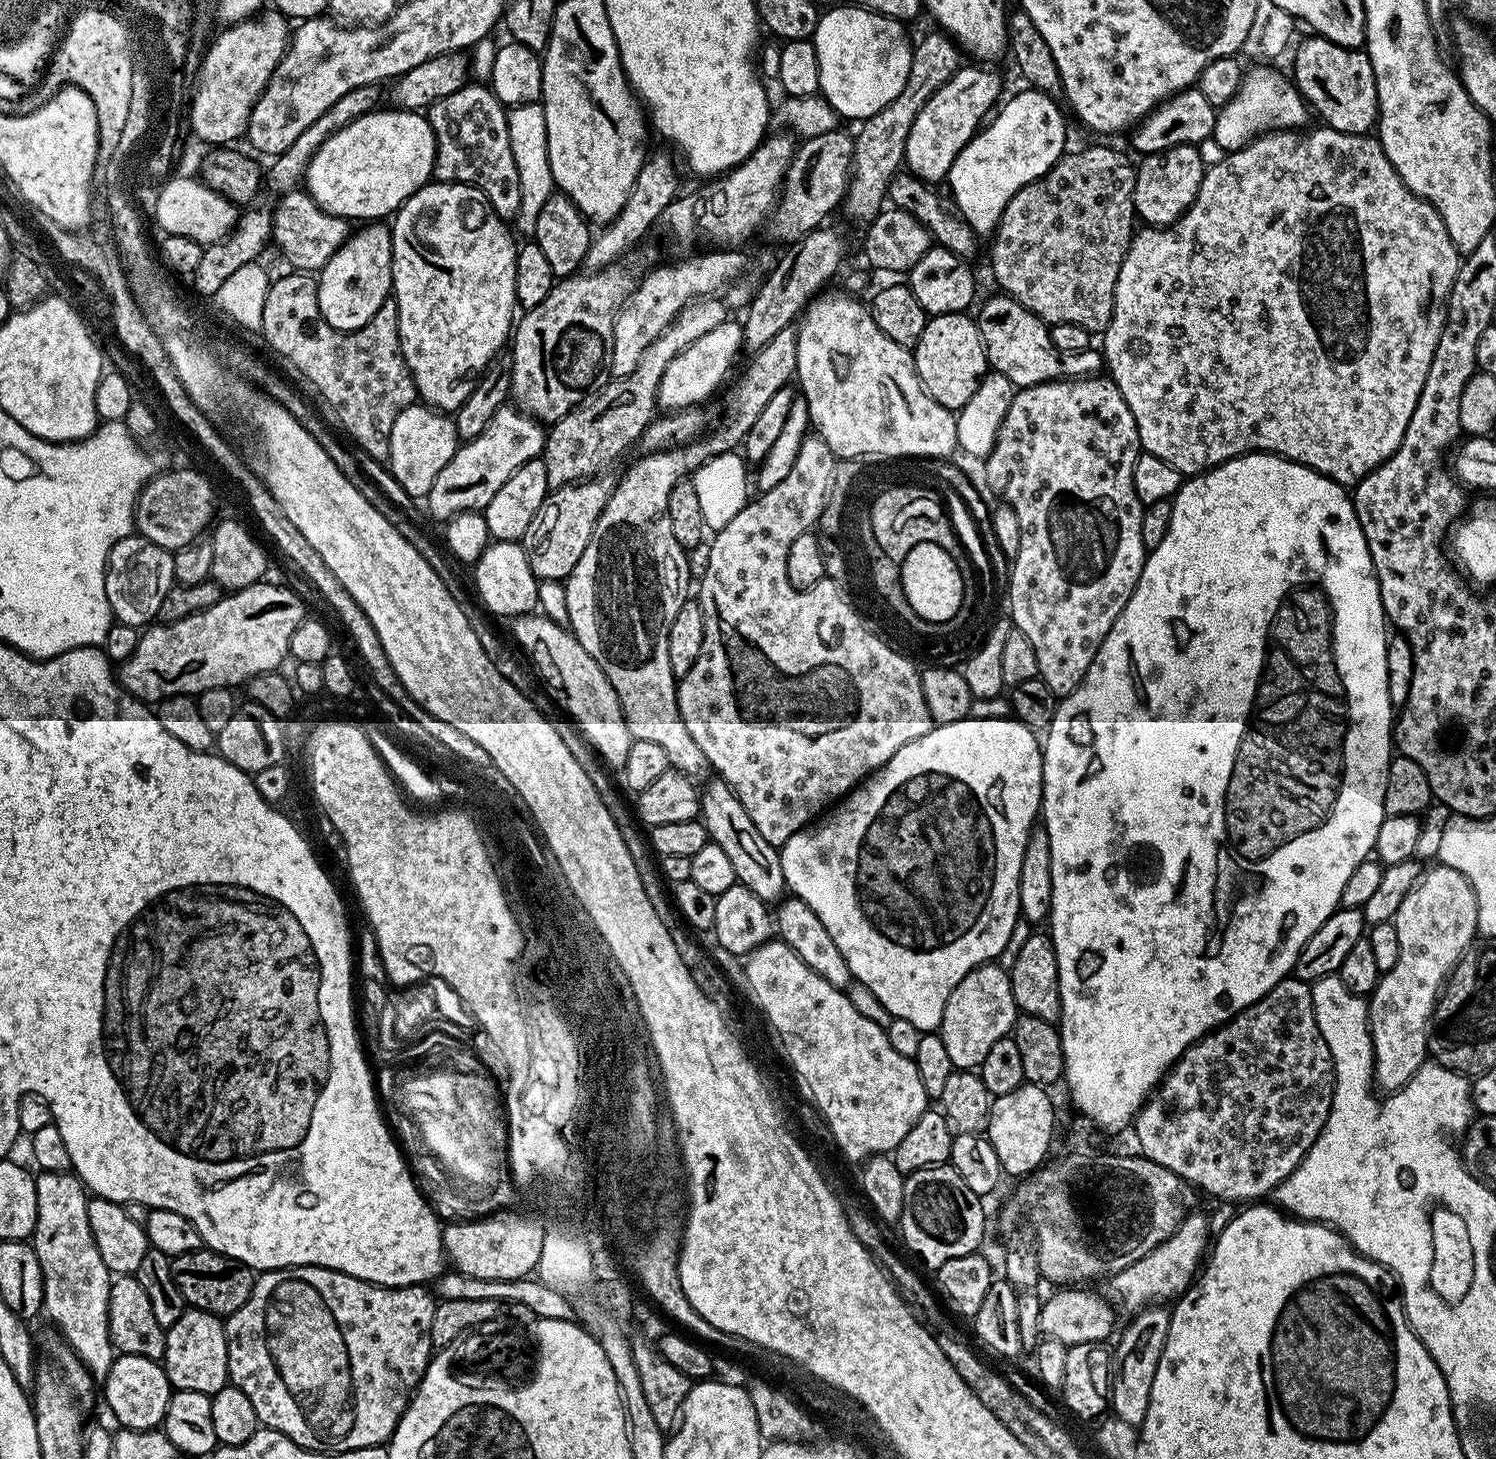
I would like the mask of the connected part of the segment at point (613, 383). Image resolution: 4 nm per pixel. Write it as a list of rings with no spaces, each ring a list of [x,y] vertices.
[[[715,295],[689,302],[676,315],[674,322],[666,328],[663,334],[655,339],[650,346],[646,346],[645,353],[638,358],[638,366],[630,375],[607,381],[592,397],[589,397],[570,414],[564,415],[549,427],[545,435],[544,451],[540,458],[543,465],[546,466],[546,480],[549,491],[575,485],[581,480],[601,475],[609,469],[607,467],[612,465],[630,444],[636,444],[641,439],[643,431],[653,420],[657,411],[659,383],[668,364],[674,360],[678,353],[686,350],[686,346],[690,346],[690,342],[698,342],[698,338],[702,338],[702,334],[710,334],[710,330],[714,330],[714,326],[722,326],[722,322],[729,319],[728,304],[720,299],[719,295]]]

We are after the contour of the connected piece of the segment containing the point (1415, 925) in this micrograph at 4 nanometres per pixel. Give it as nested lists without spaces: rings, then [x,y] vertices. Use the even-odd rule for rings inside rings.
[[[1435,867],[1429,872],[1427,869],[1410,894],[1402,898],[1402,906],[1398,906],[1394,917],[1398,930],[1398,962],[1394,962],[1389,972],[1381,975],[1368,1000],[1368,1027],[1372,1030],[1372,1075],[1375,1087],[1385,1088],[1383,1091],[1388,1094],[1397,1088],[1405,1088],[1410,1078],[1414,1078],[1416,1071],[1429,1059],[1428,1037],[1432,1011],[1436,1008],[1446,978],[1452,975],[1452,967],[1478,936],[1478,906],[1470,882],[1458,874],[1458,870]]]

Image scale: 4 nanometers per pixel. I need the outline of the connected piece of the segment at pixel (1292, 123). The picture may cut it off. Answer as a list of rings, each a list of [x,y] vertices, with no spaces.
[[[1252,66],[1244,74],[1234,98],[1216,113],[1216,125],[1212,131],[1214,144],[1225,153],[1245,148],[1258,136],[1277,130],[1300,130],[1310,117],[1310,109],[1295,83],[1287,75],[1275,72],[1272,66]]]

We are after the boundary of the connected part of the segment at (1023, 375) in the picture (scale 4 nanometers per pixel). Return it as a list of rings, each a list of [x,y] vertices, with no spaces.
[[[1007,294],[995,295],[996,296],[990,297],[989,300],[981,306],[980,313],[975,313],[974,319],[976,322],[976,328],[980,331],[980,337],[982,338],[982,342],[984,343],[984,353],[986,354],[986,358],[988,359],[989,369],[991,369],[991,371],[993,372],[997,372],[998,374],[1002,374],[1017,389],[1029,388],[1030,386],[1034,386],[1035,384],[1045,384],[1046,382],[1050,382],[1051,380],[1067,380],[1069,378],[1075,378],[1078,376],[1091,376],[1093,374],[1099,373],[1101,369],[1105,367],[1103,355],[1101,355],[1101,353],[1097,351],[1095,347],[1090,347],[1086,350],[1082,350],[1081,352],[1075,352],[1074,354],[1059,352],[1052,344],[1052,339],[1050,338],[1050,334],[1048,333],[1049,325],[1045,324],[1044,321],[1038,319],[1038,317],[1036,317],[1030,310],[1026,310],[1026,306],[1022,306],[1021,304],[1019,304],[1013,296],[1009,296]]]

